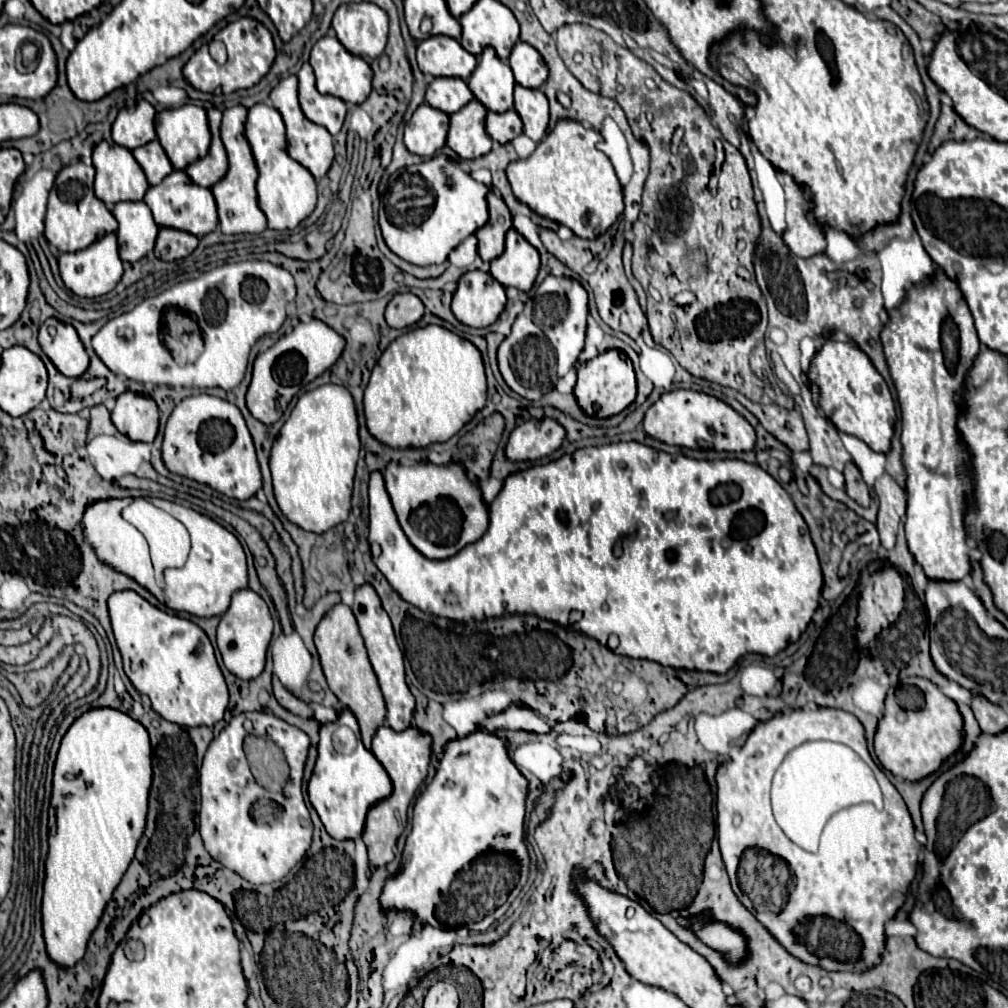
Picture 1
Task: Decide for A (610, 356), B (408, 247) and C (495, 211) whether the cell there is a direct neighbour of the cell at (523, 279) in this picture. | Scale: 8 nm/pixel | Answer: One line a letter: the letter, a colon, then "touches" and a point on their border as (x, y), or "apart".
A: apart
B: apart
C: touches (504, 246)

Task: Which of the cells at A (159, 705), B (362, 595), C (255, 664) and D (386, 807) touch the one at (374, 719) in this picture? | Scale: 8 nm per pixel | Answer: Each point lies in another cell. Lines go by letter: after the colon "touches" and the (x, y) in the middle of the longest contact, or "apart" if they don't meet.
A: apart
B: touches (371, 663)
C: apart
D: touches (374, 734)

